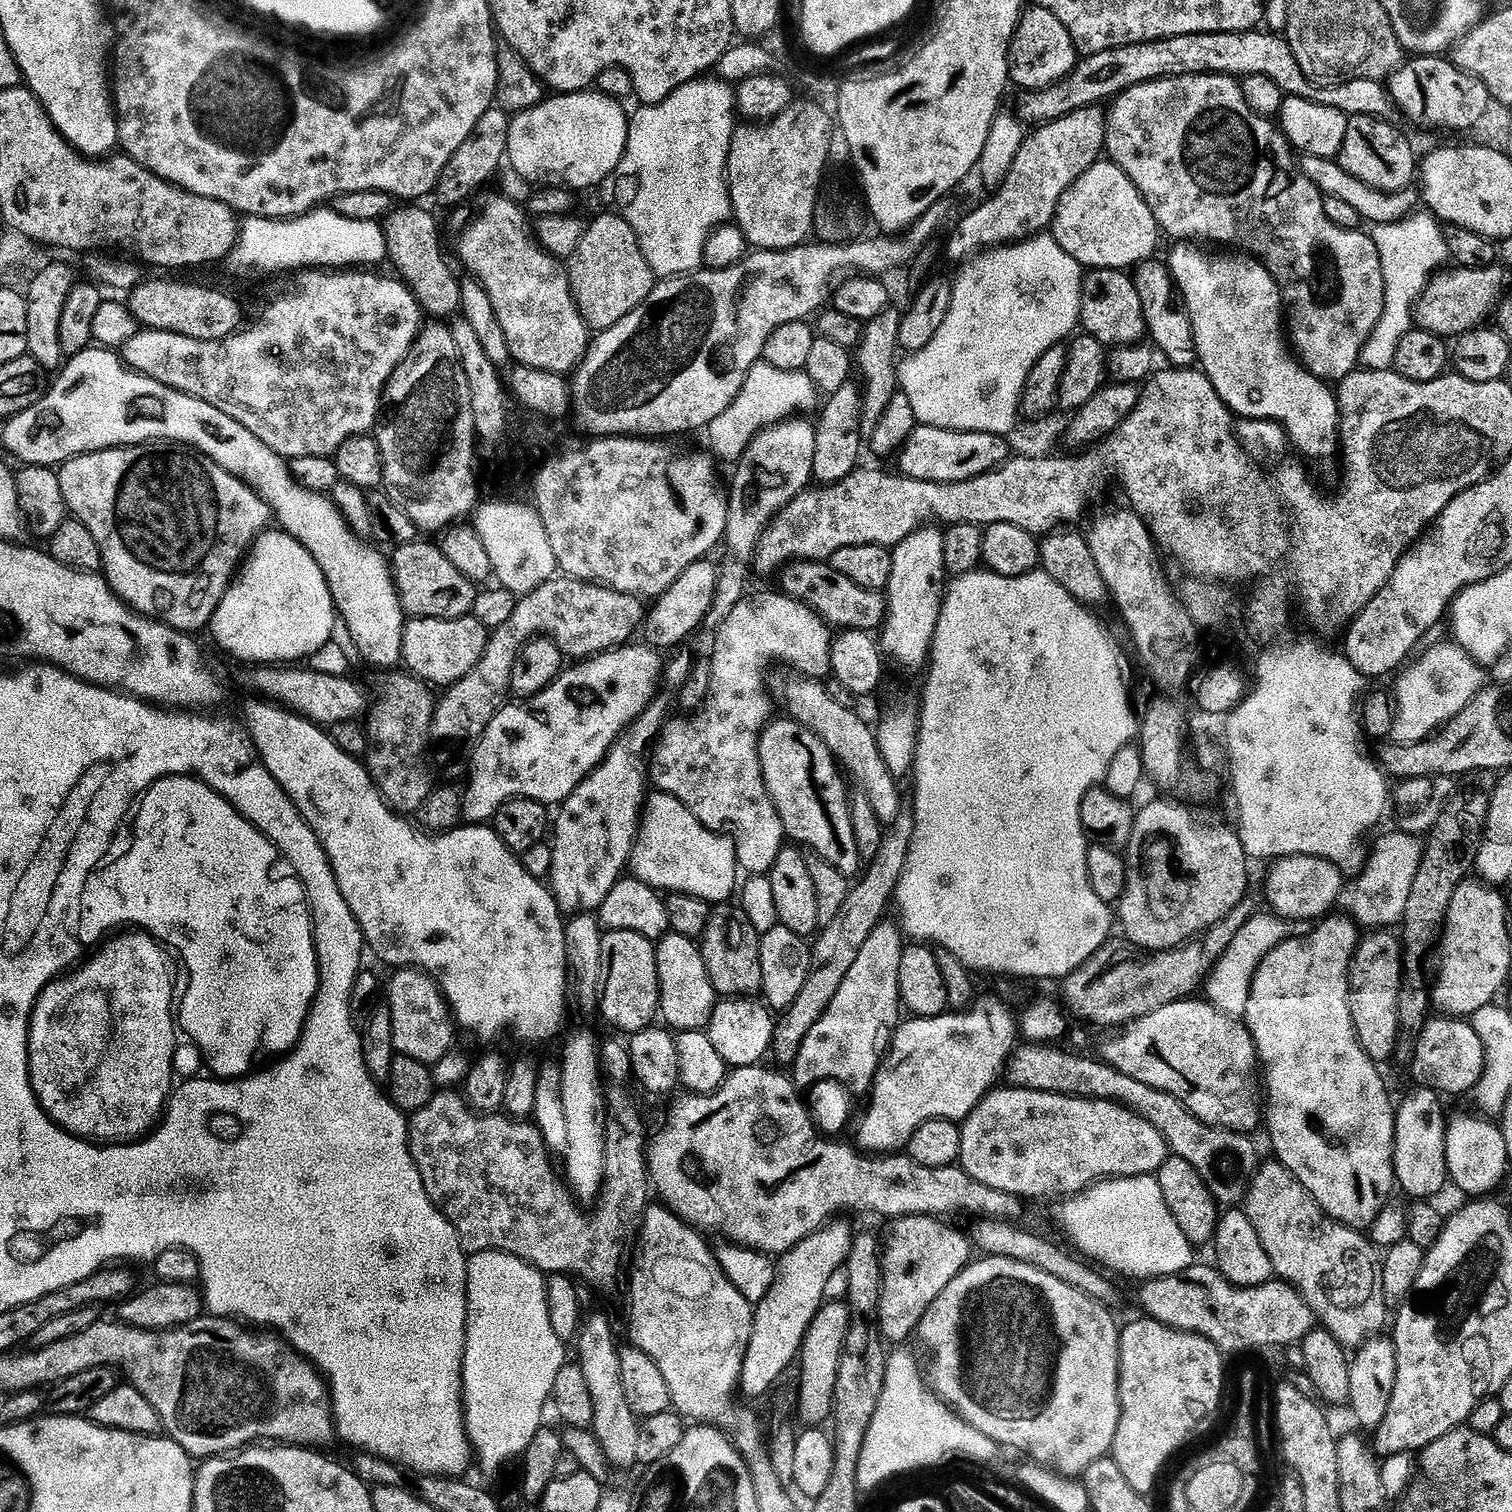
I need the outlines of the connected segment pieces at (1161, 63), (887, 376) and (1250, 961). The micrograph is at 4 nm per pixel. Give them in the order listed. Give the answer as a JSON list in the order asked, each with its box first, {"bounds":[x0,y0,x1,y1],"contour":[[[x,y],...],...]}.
[{"bounds":[1018,30,1398,122],"contour":[[[1268,30],[1182,34],[1165,40],[1138,42],[1114,50],[1102,50],[1093,56],[1084,56],[1067,79],[1048,88],[1029,91],[1018,112],[1025,121],[1047,122],[1062,118],[1074,110],[1103,105],[1126,89],[1146,81],[1164,80],[1169,76],[1209,74],[1233,78],[1262,74],[1270,78],[1270,82],[1278,82],[1285,94],[1306,98],[1306,102],[1318,102],[1318,106],[1334,106],[1334,110],[1342,110],[1347,117],[1373,116],[1392,122],[1398,116],[1392,93],[1381,81],[1345,80],[1339,84],[1315,84],[1313,80],[1306,78],[1306,74],[1302,74],[1287,39]]]},{"bounds":[854,306,901,438],"contour":[[[890,306],[878,318],[867,321],[863,325],[860,342],[854,349],[854,364],[858,369],[860,367],[860,376],[864,379],[862,383],[861,398],[861,422],[860,430],[864,438],[871,438],[874,429],[878,426],[878,418],[890,404],[890,398],[898,390],[898,330],[900,329],[901,309],[896,306]]]},{"bounds":[1206,923,1294,1018],"contour":[[[1246,923],[1242,926],[1242,930],[1238,930],[1234,942],[1230,942],[1230,946],[1223,956],[1215,961],[1214,967],[1206,980],[1206,984],[1208,982],[1207,1003],[1211,1004],[1216,1011],[1233,1018],[1243,1017],[1247,1013],[1248,999],[1252,993],[1252,980],[1256,977],[1256,971],[1260,968],[1260,964],[1282,941],[1293,939],[1294,936],[1291,923],[1256,923]]]}]

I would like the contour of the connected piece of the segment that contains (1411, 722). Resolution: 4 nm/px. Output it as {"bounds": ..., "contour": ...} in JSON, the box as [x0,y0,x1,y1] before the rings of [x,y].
{"bounds":[1391,642,1486,744],"contour":[[[1437,642],[1397,682],[1391,743],[1417,744],[1429,739],[1462,710],[1466,710],[1469,702],[1486,687],[1485,669],[1459,647],[1446,643]]]}

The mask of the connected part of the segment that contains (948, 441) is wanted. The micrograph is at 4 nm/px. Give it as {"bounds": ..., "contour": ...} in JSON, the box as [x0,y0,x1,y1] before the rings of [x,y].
{"bounds":[899,426,1010,484],"contour":[[[918,426],[899,449],[903,475],[915,480],[933,480],[939,484],[953,484],[981,476],[1009,459],[1010,451],[1003,439],[988,432],[952,432],[949,428]]]}

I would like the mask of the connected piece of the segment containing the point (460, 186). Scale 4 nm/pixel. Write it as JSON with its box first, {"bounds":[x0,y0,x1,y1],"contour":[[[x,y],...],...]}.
{"bounds":[434,106,512,208],"contour":[[[494,106],[482,114],[482,118],[476,127],[476,134],[471,136],[450,158],[448,165],[444,167],[444,173],[440,175],[440,181],[434,193],[437,200],[444,208],[452,208],[455,204],[464,204],[479,188],[484,188],[496,176],[500,167],[505,167],[508,154],[508,139],[510,138],[510,126],[512,116],[503,108]]]}

